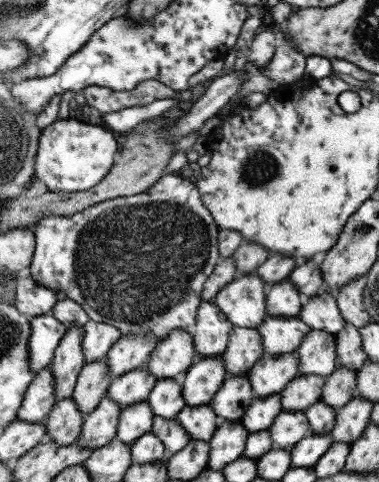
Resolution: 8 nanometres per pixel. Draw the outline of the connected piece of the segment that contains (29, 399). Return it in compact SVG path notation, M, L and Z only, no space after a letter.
M48 367L40 369L24 392L17 419L25 423L44 424L55 402L52 371Z

